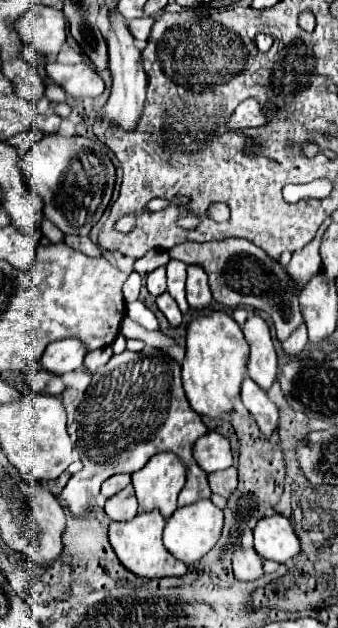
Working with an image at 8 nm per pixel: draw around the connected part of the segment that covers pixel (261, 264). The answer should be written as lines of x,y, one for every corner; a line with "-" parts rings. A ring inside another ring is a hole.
227,238
221,242
183,242
167,252
169,258
181,260
185,264
197,264
203,266
203,270
209,276
209,286
213,292
213,298
227,306
227,308
245,308
251,306
255,310
263,310
273,318
275,334
279,338
285,354
297,356
303,352
307,344
307,328
303,324
303,316
299,310
299,292
295,290
289,274
285,268
271,260
261,248
257,248
253,242
245,238
-
297,326
301,326
297,330
-
291,334
291,336
289,336

